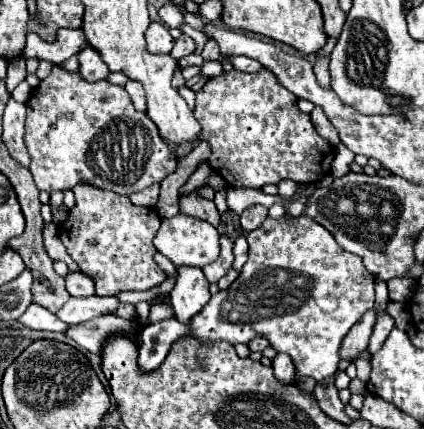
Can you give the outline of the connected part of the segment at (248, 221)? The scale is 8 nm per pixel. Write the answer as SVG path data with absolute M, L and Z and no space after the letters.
M252 205L252 207L248 207L248 209L240 215L240 225L242 225L244 231L252 231L252 229L256 229L256 227L262 225L262 221L266 219L266 215L268 215L268 209L266 209L266 207L262 207L262 205Z

